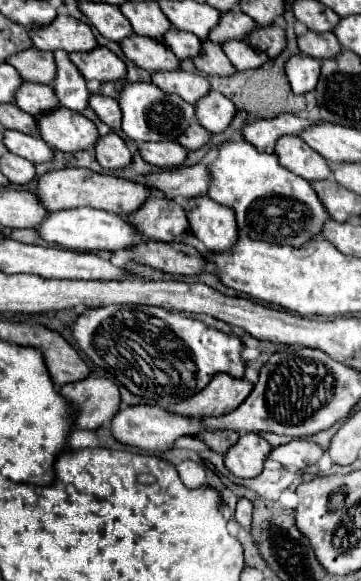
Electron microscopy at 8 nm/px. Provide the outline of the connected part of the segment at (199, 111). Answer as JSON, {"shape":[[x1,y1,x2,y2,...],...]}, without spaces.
{"shape":[[214,90,196,104,196,118,208,132,224,132,230,126,234,114,234,104]]}

